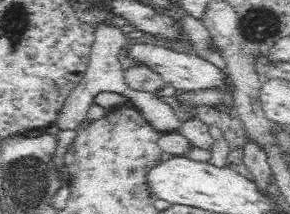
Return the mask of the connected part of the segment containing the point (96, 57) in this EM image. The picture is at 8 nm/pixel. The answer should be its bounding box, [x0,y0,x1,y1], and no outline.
[57,23,142,130]

